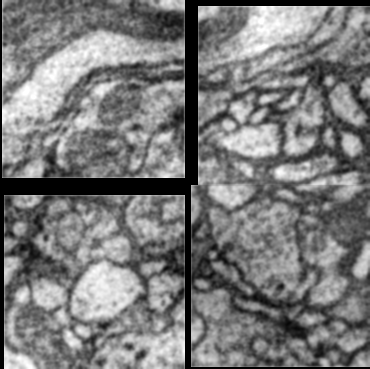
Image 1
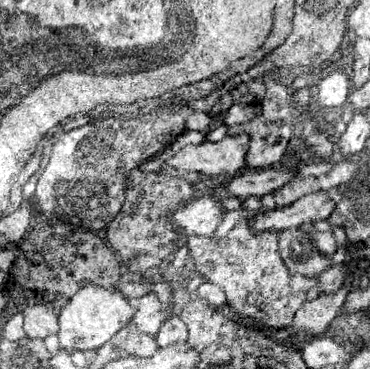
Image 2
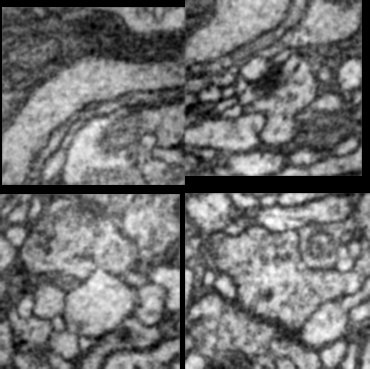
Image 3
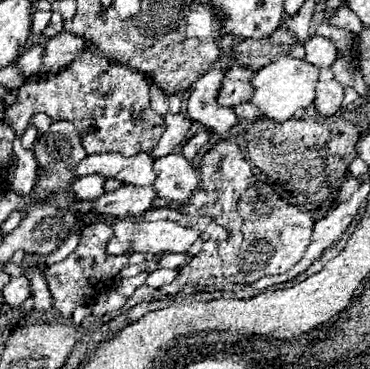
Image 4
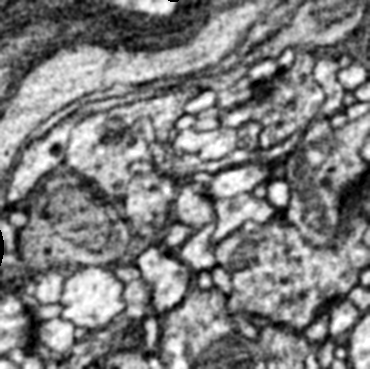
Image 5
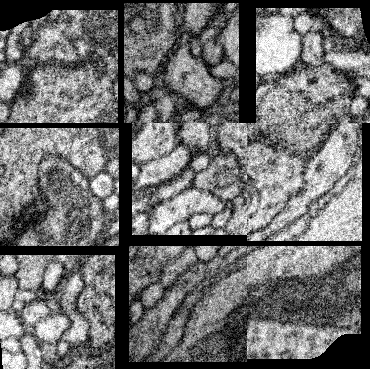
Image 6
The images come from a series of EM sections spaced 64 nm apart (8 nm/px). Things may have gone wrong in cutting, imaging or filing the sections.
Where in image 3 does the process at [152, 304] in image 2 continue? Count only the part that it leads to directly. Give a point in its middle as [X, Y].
[151, 298]

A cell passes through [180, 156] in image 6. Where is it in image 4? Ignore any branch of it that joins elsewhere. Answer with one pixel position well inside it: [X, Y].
[126, 201]

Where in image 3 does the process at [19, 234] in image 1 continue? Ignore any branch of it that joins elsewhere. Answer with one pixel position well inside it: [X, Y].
[16, 234]

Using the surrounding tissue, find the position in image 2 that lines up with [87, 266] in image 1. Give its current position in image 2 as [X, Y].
[78, 293]

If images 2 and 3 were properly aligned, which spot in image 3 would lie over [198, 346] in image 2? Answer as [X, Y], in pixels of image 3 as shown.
[213, 338]

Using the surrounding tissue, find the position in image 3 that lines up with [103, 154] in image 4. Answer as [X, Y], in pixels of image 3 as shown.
[275, 230]

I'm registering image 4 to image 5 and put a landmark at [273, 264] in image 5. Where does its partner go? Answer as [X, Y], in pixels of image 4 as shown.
[107, 112]

